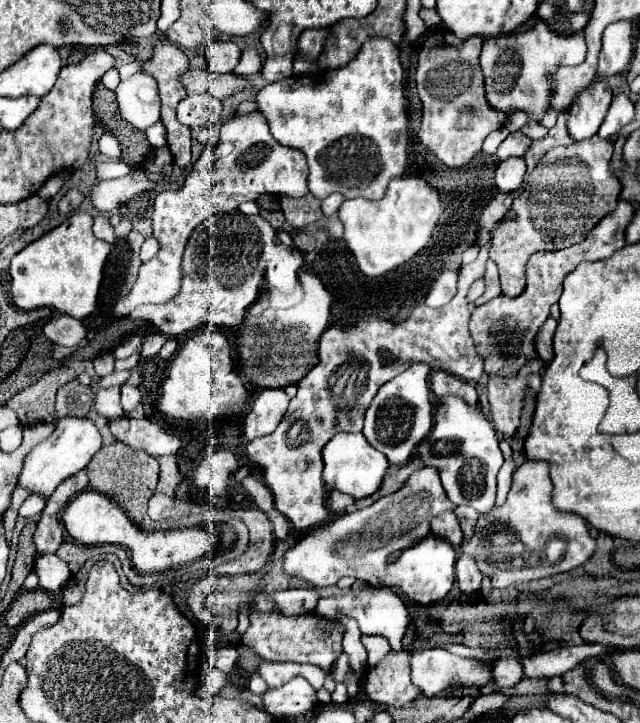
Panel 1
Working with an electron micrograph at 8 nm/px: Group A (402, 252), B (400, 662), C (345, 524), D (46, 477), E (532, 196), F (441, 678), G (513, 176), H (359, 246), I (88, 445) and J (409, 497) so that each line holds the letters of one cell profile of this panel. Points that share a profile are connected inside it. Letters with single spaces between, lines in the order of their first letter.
A H
B
C J
D I
E
F
G

